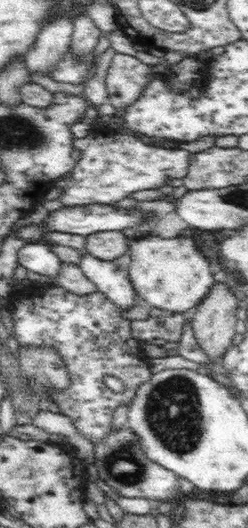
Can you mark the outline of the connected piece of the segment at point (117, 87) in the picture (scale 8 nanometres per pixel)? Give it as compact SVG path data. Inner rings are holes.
M115 52L105 78L108 102L115 108L123 108L127 104L133 104L141 96L151 78L154 78L151 72L151 65L146 65L135 56Z

